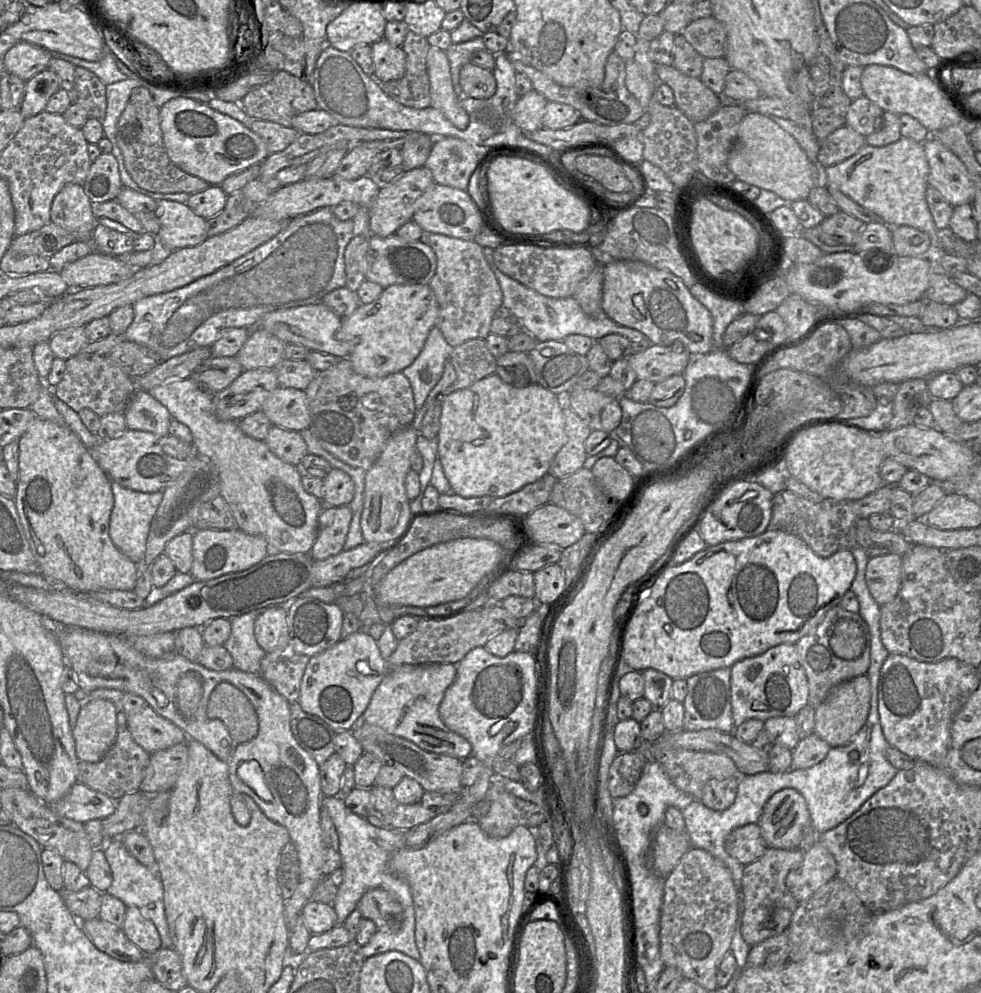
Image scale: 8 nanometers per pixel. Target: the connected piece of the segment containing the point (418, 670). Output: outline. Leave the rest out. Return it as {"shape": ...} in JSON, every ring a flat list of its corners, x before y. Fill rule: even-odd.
{"shape":[[450,663,404,664,389,668,374,691,369,705,362,715,362,721,410,740,423,750,464,760,472,754,470,742,451,731,439,715,439,705,445,691,455,680,456,674,457,665]]}

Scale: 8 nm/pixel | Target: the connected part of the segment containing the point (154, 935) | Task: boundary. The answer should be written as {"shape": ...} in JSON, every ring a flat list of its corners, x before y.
{"shape":[[135,906,127,907,122,929,127,938,145,955,153,954,161,947,161,938,156,926]]}

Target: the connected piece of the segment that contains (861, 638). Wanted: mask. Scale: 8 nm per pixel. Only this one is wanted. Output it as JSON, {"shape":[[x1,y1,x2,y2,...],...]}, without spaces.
{"shape":[[847,618,839,619,829,639,835,655,844,660,858,658,865,648,865,634,862,627]]}

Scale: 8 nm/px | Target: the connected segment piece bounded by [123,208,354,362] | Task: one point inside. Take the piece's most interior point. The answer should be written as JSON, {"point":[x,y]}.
{"point":[305,261]}

